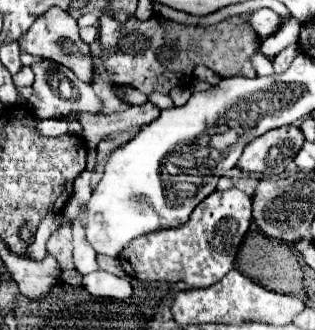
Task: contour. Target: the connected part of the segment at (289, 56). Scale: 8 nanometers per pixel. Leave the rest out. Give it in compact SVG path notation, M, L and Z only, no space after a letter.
M290 45L290 47L286 47L284 51L280 51L280 53L276 55L276 59L274 59L274 71L276 71L276 73L284 73L284 71L290 67L290 63L294 61L296 55L298 55L298 47L296 47L296 45Z

